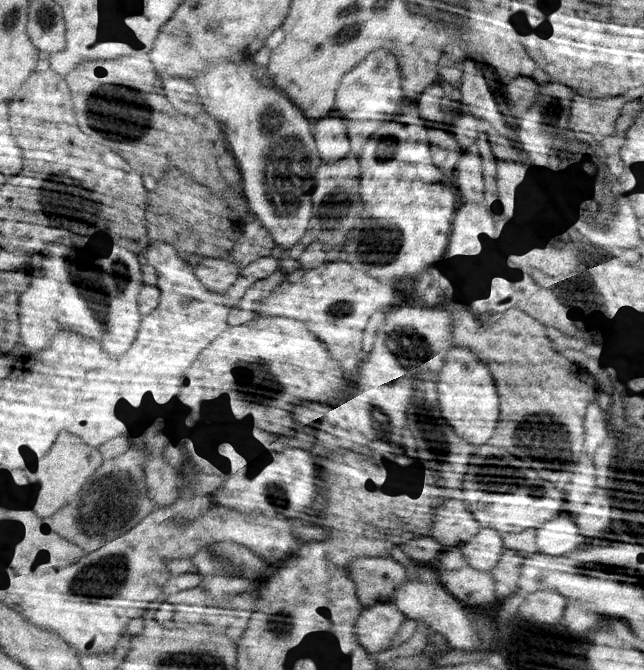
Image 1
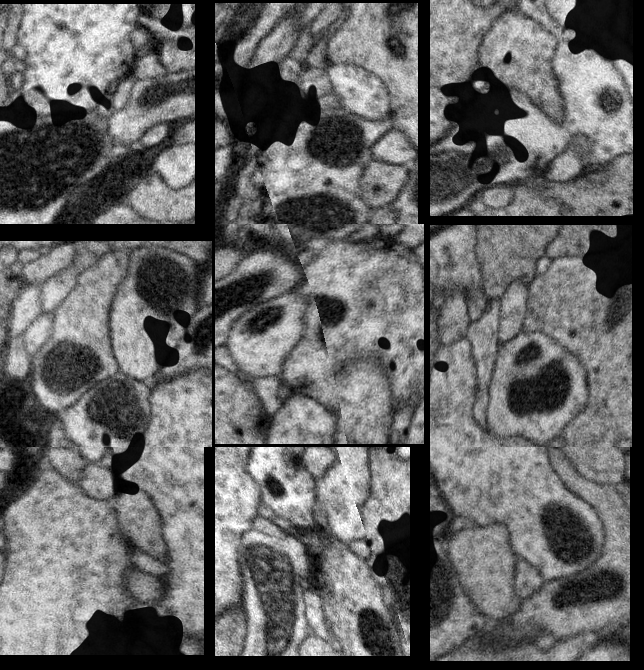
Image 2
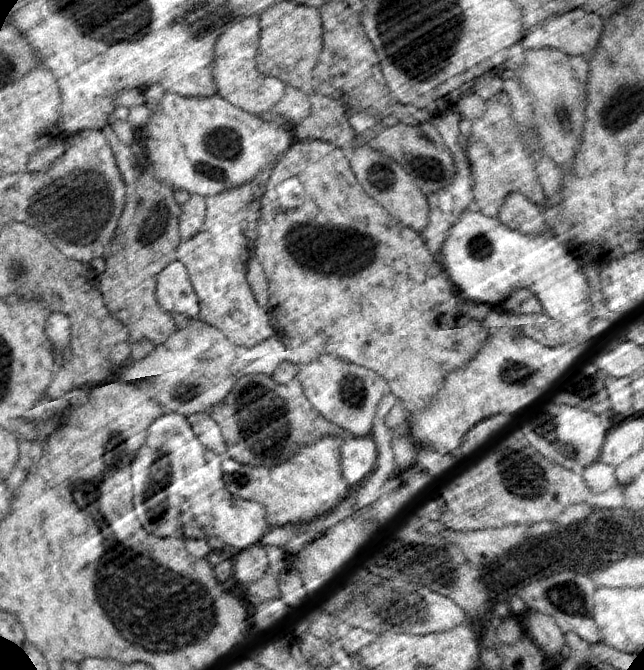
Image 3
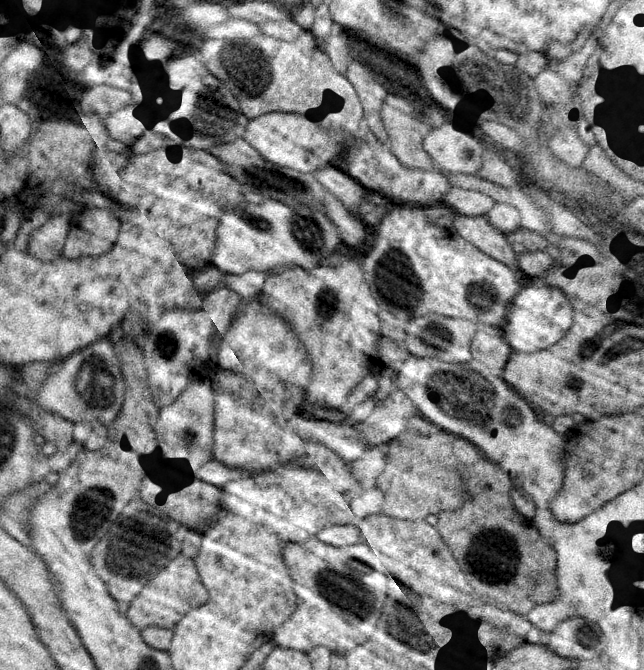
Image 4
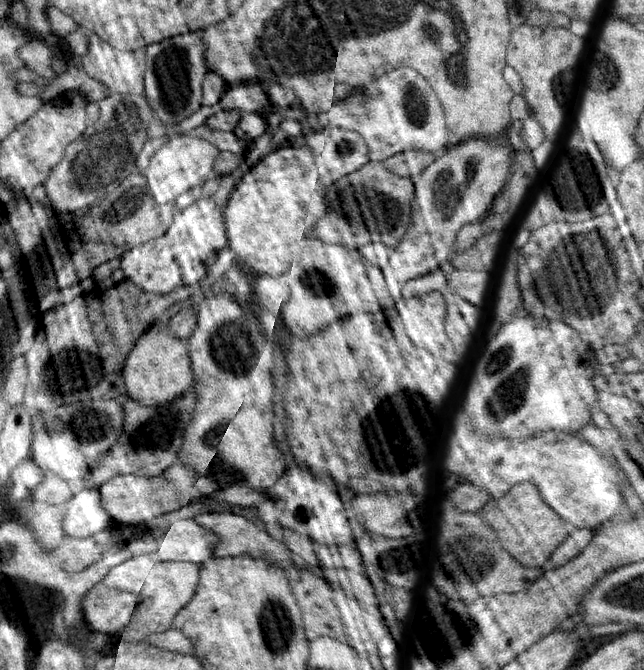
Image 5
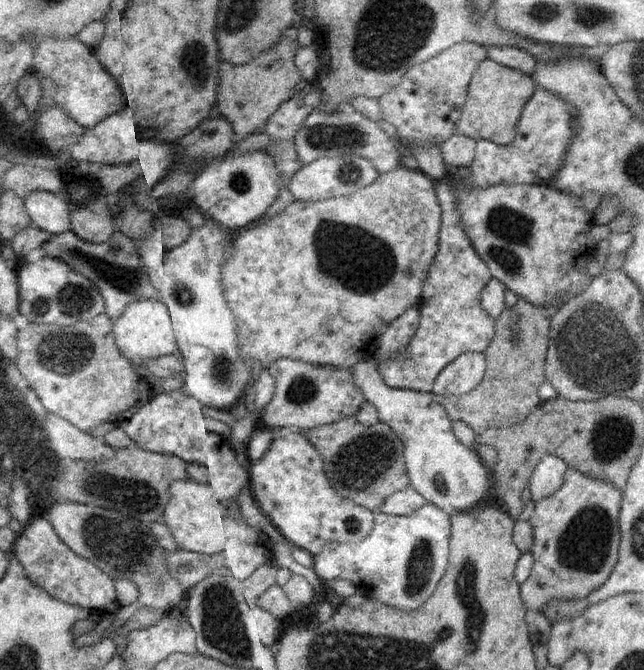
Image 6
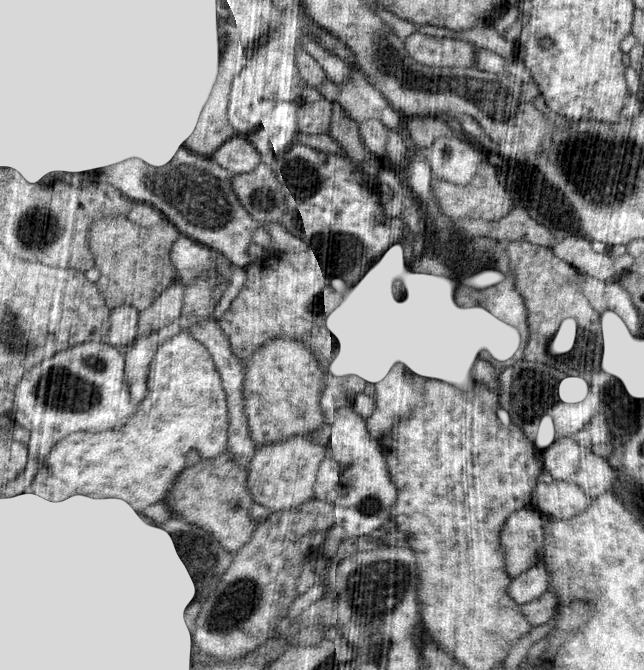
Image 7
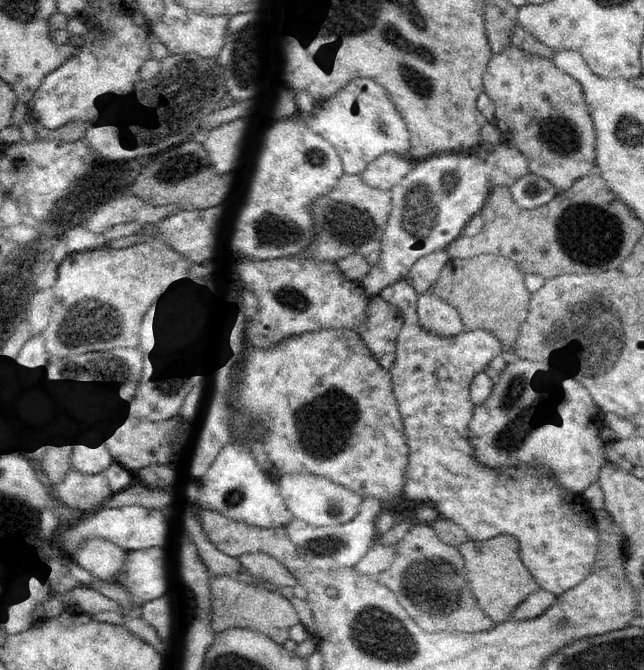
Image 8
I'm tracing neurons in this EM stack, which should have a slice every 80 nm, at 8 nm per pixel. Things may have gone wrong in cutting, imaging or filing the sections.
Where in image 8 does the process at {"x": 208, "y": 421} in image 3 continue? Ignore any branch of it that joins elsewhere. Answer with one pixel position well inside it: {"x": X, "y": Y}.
{"x": 431, "y": 201}

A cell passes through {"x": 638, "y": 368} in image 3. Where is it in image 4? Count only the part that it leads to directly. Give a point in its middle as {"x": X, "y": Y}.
{"x": 127, "y": 124}

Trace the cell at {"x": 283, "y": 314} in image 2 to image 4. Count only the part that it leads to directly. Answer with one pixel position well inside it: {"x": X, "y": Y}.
{"x": 250, "y": 238}

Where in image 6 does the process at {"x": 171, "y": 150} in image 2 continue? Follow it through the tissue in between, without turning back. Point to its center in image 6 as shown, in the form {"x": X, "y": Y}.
{"x": 204, "y": 517}

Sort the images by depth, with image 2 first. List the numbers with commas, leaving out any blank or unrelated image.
2, 7, 4, 1, 8, 5, 6, 3

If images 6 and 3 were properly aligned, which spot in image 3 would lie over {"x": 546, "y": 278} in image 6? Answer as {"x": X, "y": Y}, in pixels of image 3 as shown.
{"x": 155, "y": 167}

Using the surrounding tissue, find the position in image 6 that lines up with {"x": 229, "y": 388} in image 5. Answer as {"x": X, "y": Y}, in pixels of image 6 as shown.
{"x": 215, "y": 345}

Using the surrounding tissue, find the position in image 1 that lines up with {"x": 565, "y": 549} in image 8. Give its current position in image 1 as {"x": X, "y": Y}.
{"x": 17, "y": 424}

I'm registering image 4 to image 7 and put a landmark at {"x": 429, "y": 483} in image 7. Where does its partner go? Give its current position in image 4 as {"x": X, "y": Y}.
{"x": 174, "y": 282}

